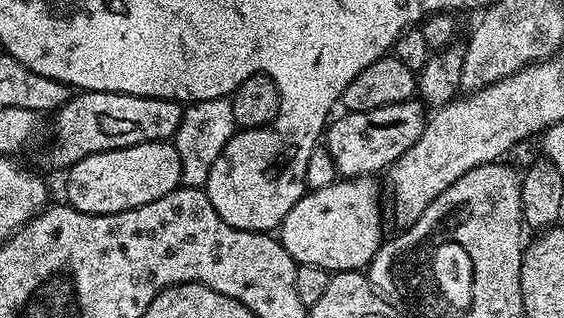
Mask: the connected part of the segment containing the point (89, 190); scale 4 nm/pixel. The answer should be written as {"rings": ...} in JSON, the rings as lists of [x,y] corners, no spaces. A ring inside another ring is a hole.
{"rings":[[[152,140],[146,144],[91,154],[67,169],[66,176],[69,177],[65,180],[64,199],[68,204],[92,216],[106,216],[147,206],[147,202],[171,194],[171,190],[181,184],[181,163],[172,142]]]}

